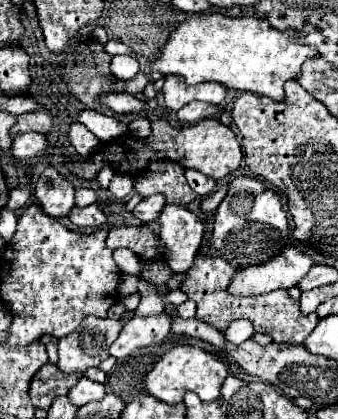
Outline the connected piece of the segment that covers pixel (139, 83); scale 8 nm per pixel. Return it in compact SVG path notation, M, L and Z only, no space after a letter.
M137 72L135 78L131 78L131 80L125 82L125 92L131 94L131 96L135 96L135 98L139 98L141 102L145 102L143 90L145 90L147 84L149 84L149 76L145 72Z

